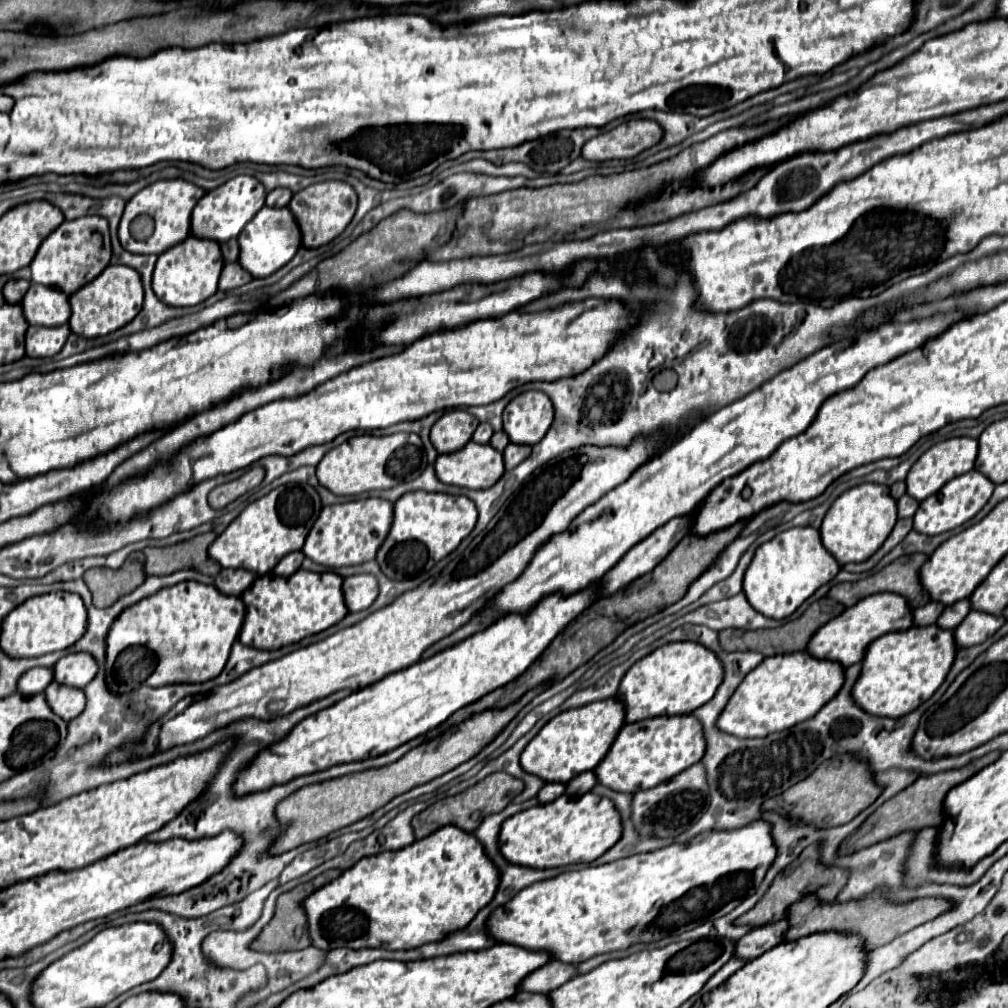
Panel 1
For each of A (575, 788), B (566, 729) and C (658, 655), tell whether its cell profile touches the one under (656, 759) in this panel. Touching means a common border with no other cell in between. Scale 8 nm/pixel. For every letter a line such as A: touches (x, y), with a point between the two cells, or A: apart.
A: touches (594, 776)
B: touches (608, 747)
C: touches (656, 717)

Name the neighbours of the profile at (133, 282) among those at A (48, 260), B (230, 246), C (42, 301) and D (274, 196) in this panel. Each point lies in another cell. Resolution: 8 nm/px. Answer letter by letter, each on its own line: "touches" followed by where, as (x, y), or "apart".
A: touches (90, 282)
B: apart
C: touches (70, 309)
D: apart

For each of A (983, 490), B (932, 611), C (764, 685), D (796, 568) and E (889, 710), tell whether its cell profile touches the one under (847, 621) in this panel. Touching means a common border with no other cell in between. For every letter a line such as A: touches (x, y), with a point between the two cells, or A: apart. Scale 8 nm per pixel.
A: apart
B: touches (911, 617)
C: touches (824, 659)
D: apart
E: touches (881, 636)

